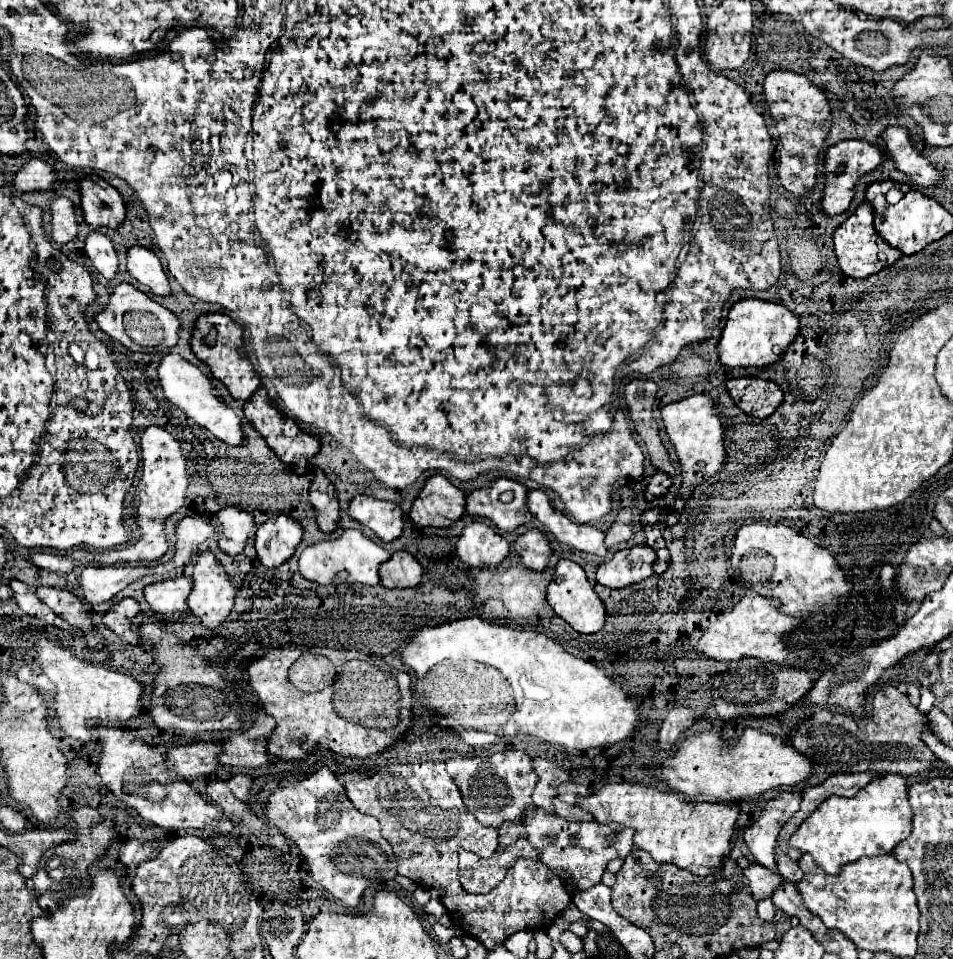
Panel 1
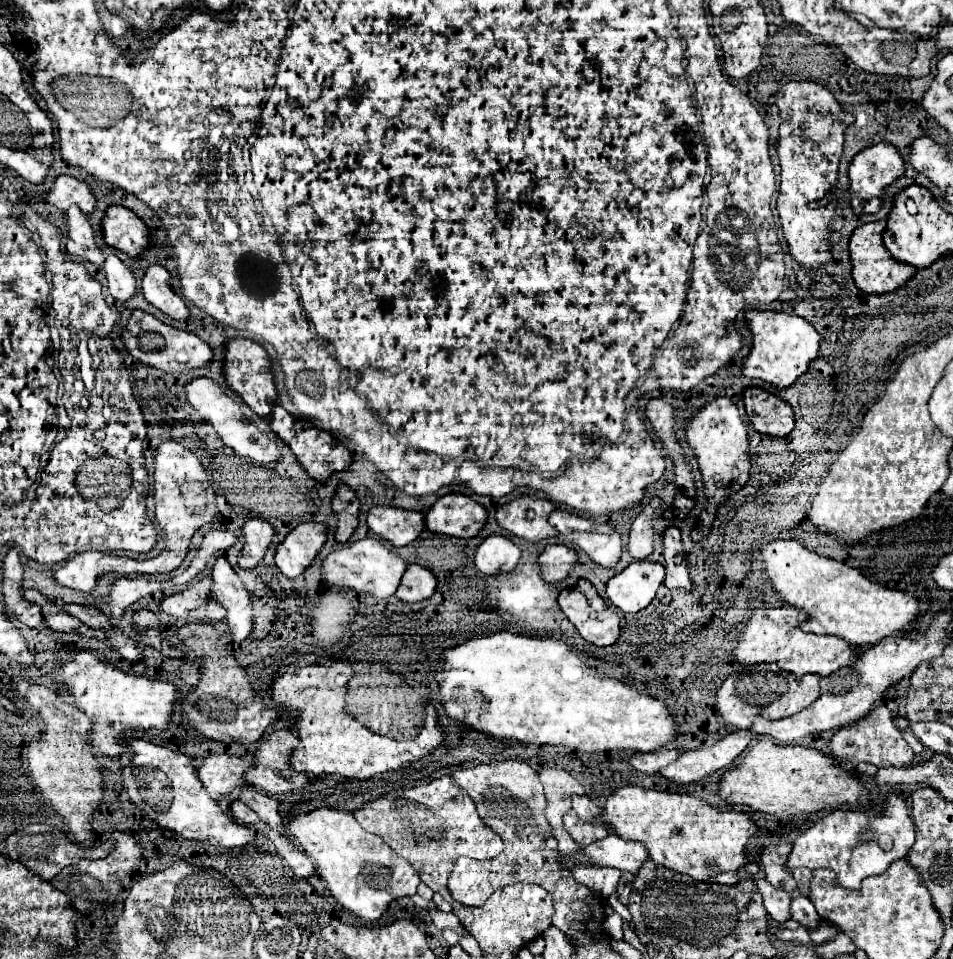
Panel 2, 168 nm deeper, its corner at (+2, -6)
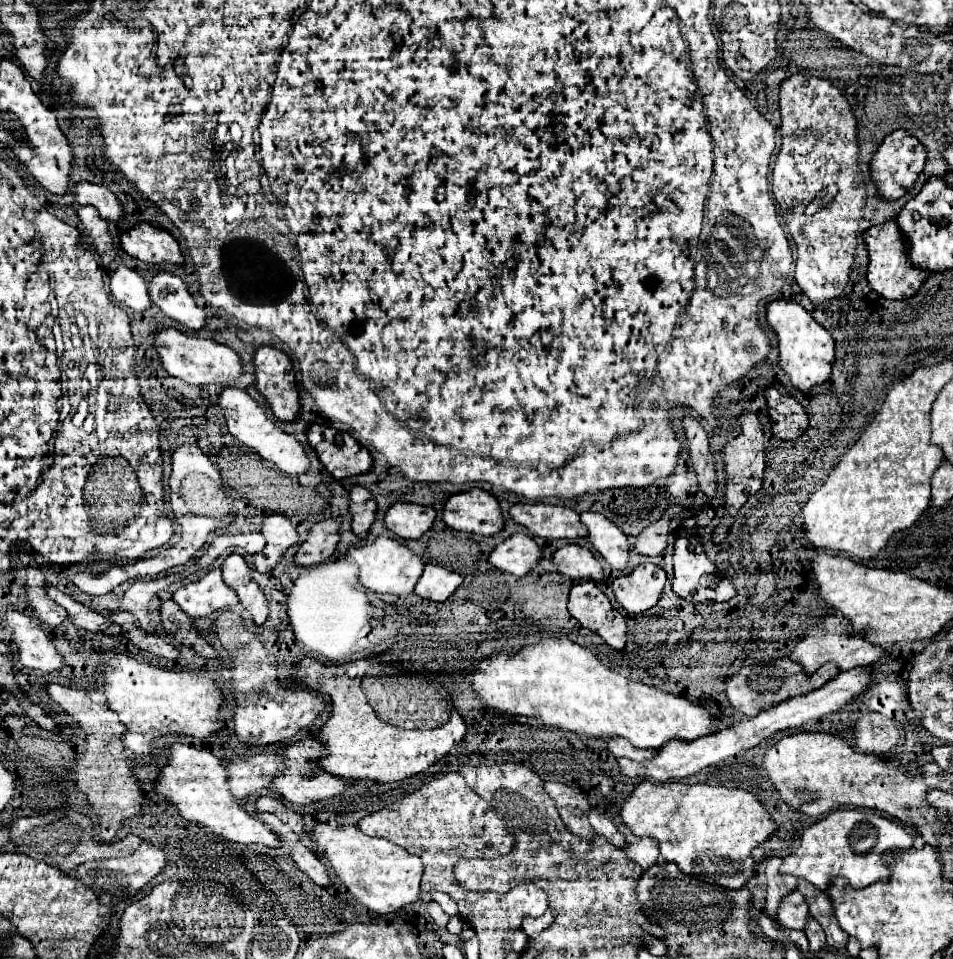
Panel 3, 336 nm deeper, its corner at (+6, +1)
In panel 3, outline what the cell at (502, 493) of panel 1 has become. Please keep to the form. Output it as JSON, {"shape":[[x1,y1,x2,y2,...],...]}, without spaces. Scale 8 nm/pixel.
{"shape":[[516,503,510,505,510,517,524,525,530,535,542,539,576,539,586,537,584,525,578,519,578,513,560,507,560,505,546,505,546,503]]}

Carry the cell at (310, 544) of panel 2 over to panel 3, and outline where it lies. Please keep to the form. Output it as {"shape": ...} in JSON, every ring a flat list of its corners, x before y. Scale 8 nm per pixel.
{"shape":[[330,517,314,523,308,531,306,541,298,545,298,551,294,553,294,563,300,567,312,567,326,561,334,553,336,543,340,539,340,523,340,517]]}

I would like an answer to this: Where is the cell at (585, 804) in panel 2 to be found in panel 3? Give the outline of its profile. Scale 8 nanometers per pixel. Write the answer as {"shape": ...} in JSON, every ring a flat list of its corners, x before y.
{"shape":[[590,809,590,811,588,811,588,817,590,817,592,827,596,829,598,835,604,835,604,837,606,837,612,845,616,845,616,847,622,847,622,845,624,845,622,833,616,829,616,825,614,825,608,817,604,817,604,815,598,813,596,809]]}

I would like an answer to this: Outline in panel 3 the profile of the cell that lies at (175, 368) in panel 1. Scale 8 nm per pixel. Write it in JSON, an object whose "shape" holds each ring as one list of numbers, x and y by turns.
{"shape":[[224,387,218,393,218,405,226,413,226,427,230,435,234,435,238,441,254,441,254,447,258,447,260,457,270,457,270,461,284,473,304,473,310,467,302,443,298,443,294,437,280,431,268,419,266,409,260,407,246,391,236,389,236,387]]}

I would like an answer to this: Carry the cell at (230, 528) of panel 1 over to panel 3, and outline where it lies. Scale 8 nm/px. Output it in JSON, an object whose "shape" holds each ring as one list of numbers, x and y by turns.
{"shape":[[278,513,264,517,260,525,260,533,266,539,266,547,260,553,252,555,252,565,258,571,268,571,278,563,282,553,298,541,298,535,292,523,288,521,288,517,278,515]]}

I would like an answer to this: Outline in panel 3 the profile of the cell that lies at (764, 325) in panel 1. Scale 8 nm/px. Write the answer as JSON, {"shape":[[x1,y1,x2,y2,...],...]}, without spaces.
{"shape":[[786,299,772,301,766,305,766,321,778,339,778,367,788,375,796,389,808,391,822,383,824,377,830,377,830,367,834,363,834,339,804,307]]}

